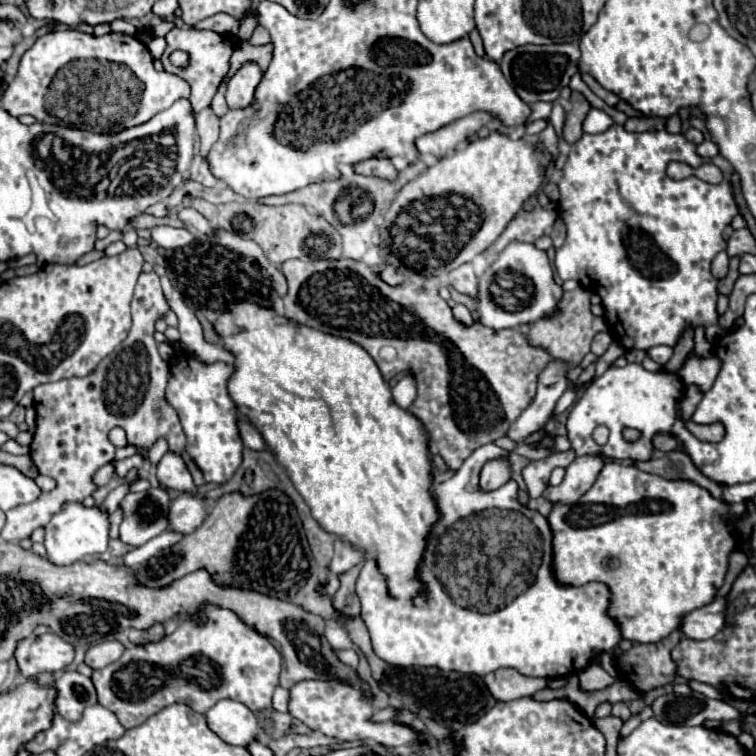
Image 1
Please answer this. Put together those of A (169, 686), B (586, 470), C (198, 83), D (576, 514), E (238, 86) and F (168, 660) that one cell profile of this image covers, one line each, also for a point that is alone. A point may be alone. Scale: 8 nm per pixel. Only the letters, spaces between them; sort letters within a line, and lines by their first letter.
A F
B
C
D
E

